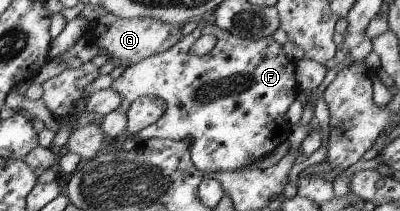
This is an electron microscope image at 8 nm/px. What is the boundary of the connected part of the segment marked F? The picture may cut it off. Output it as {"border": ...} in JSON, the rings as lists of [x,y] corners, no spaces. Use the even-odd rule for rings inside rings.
{"border":[[[206,25],[203,28],[194,28],[190,34],[181,37],[181,39],[176,42],[176,44],[170,46],[168,50],[164,53],[154,54],[154,56],[150,56],[148,58],[144,58],[138,61],[136,64],[128,65],[124,72],[118,76],[118,78],[114,79],[111,83],[111,88],[114,92],[118,92],[120,94],[120,98],[122,98],[122,104],[109,112],[108,114],[103,115],[102,122],[100,122],[100,130],[103,132],[103,136],[106,138],[110,138],[110,140],[124,140],[124,129],[126,129],[127,118],[126,111],[130,108],[130,104],[134,102],[135,98],[140,98],[141,96],[156,96],[156,98],[160,98],[160,100],[164,100],[164,112],[162,112],[162,116],[154,122],[154,124],[150,124],[142,130],[139,130],[134,134],[134,137],[137,140],[147,141],[148,139],[165,139],[168,141],[185,141],[188,143],[189,148],[188,152],[190,155],[190,160],[194,165],[194,168],[204,174],[210,174],[210,172],[230,172],[230,170],[239,170],[242,168],[247,168],[254,162],[254,160],[258,160],[258,158],[262,158],[266,156],[266,154],[270,154],[276,146],[280,146],[282,142],[286,142],[289,137],[291,131],[291,124],[288,123],[288,120],[284,117],[286,114],[286,110],[288,110],[288,106],[294,102],[296,99],[296,94],[298,92],[297,82],[295,79],[295,63],[291,60],[288,60],[288,57],[283,52],[283,48],[281,44],[278,44],[272,40],[270,36],[266,38],[260,38],[258,40],[251,39],[242,39],[240,37],[232,36],[230,32],[227,30],[220,30],[216,25]],[[203,34],[213,35],[216,42],[213,48],[202,56],[196,56],[193,52],[190,52],[190,46],[194,44],[194,42]]]}

